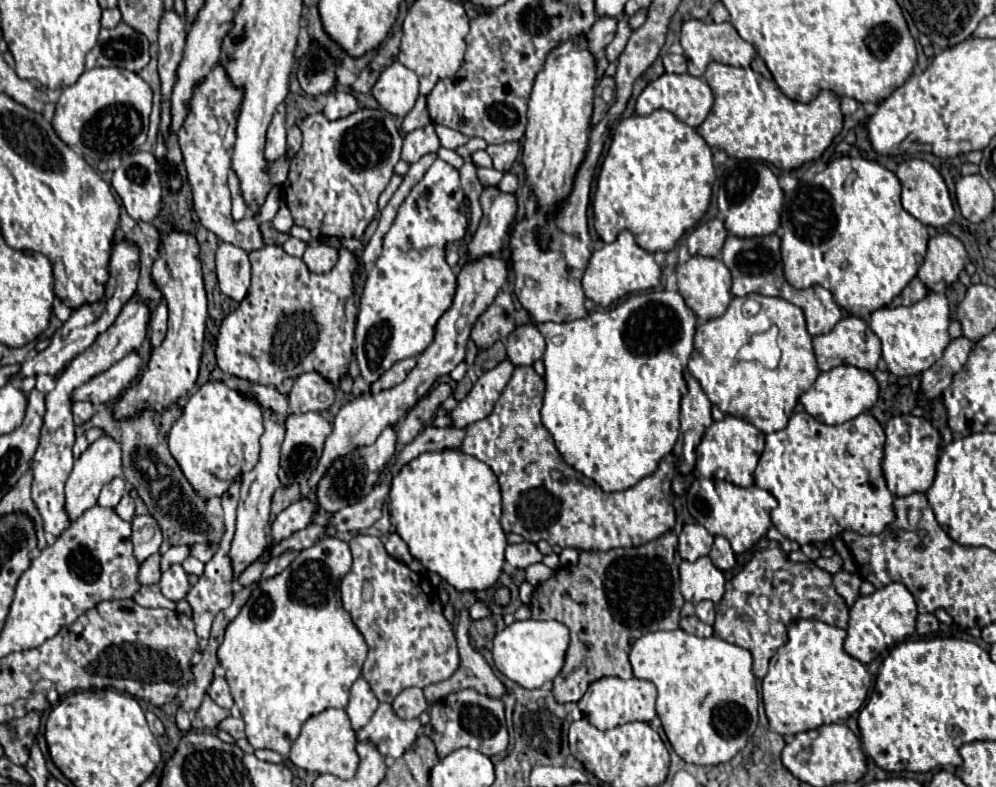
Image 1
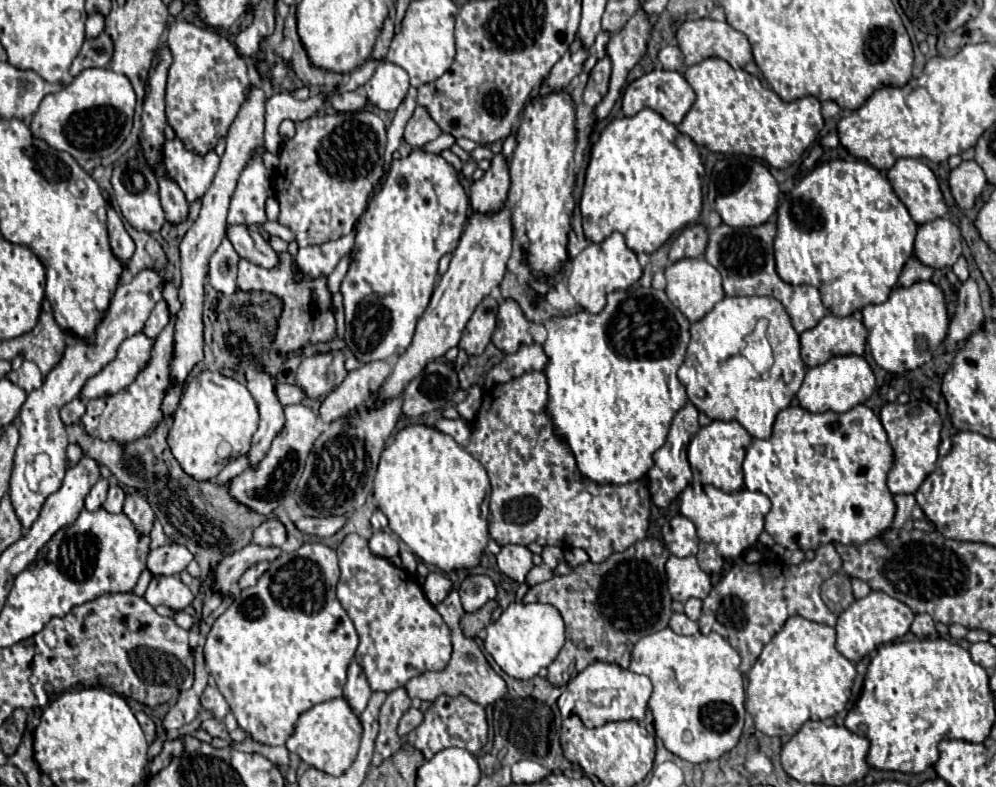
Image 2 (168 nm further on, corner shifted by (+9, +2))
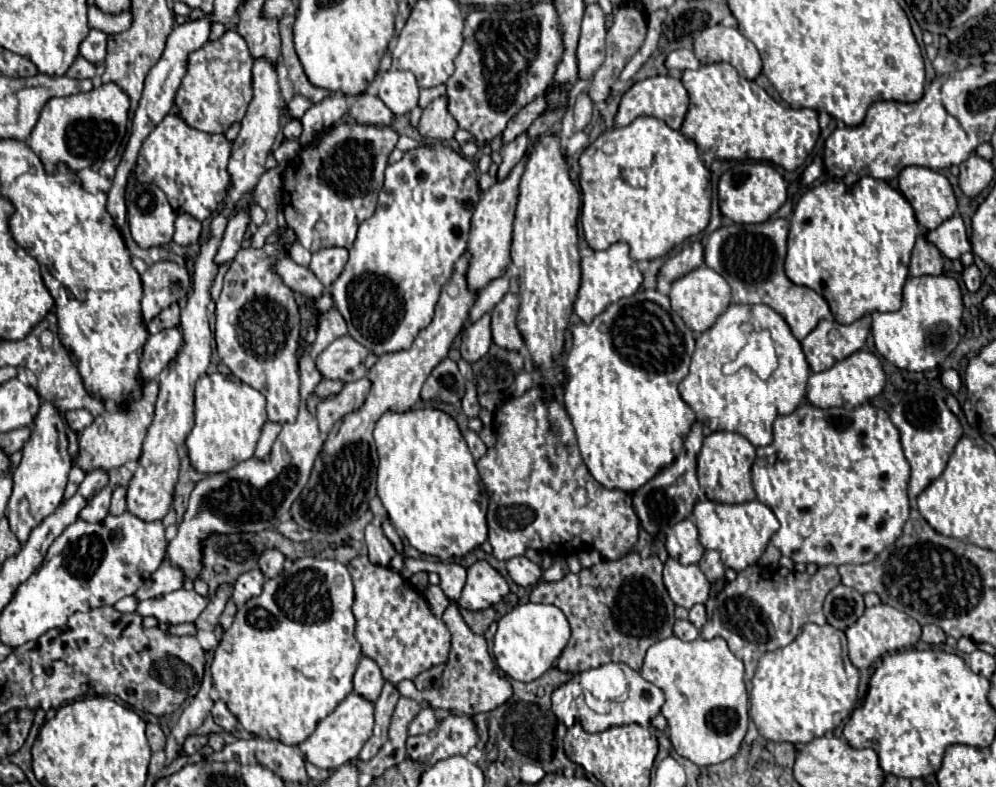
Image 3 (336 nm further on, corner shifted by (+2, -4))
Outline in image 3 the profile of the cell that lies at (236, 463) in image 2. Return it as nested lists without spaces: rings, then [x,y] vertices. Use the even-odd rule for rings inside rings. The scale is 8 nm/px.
[[[267,422],[265,428],[263,428],[263,434],[257,442],[257,450],[255,450],[255,458],[265,458],[273,446],[273,442],[277,440],[277,434],[279,434],[281,426],[275,424],[275,422]]]

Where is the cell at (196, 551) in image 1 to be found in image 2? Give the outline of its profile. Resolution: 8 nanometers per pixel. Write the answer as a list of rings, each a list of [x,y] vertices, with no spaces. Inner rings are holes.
[[[166,544],[150,552],[146,568],[152,576],[178,576],[192,558],[194,556],[190,556],[188,548],[182,548],[182,544]]]

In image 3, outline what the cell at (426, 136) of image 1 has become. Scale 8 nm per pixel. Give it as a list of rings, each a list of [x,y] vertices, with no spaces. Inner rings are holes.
[[[439,96],[435,98],[421,116],[421,122],[417,126],[419,134],[425,140],[431,142],[449,142],[457,130],[457,122],[453,120],[453,116],[447,110],[447,98]]]

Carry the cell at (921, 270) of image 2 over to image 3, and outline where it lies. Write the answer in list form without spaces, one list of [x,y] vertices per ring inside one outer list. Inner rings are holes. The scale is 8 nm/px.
[[[923,236],[917,238],[917,244],[913,248],[909,274],[911,276],[927,276],[927,274],[941,276],[943,274],[943,258],[941,258],[941,254]]]

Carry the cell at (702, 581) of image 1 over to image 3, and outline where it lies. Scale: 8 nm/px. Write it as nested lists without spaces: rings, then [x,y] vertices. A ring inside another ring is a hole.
[[[669,558],[665,562],[663,580],[673,602],[687,610],[693,604],[705,604],[709,598],[709,582],[697,564],[683,566],[677,560]]]

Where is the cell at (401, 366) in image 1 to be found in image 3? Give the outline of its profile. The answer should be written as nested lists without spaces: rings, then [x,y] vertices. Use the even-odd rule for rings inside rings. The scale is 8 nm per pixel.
[[[361,378],[357,382],[345,384],[345,388],[339,394],[321,400],[317,406],[317,420],[319,420],[321,436],[325,438],[339,418],[343,418],[349,412],[359,410],[365,404],[369,390],[371,390],[369,378]]]

